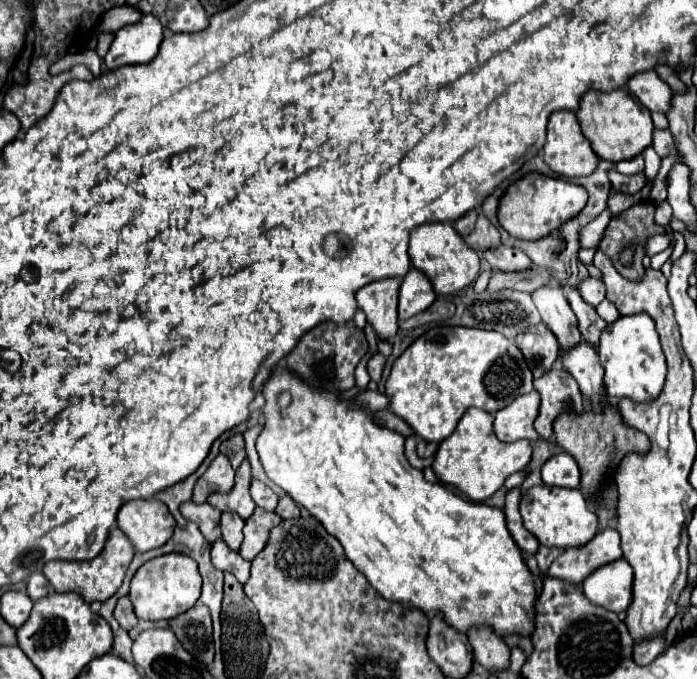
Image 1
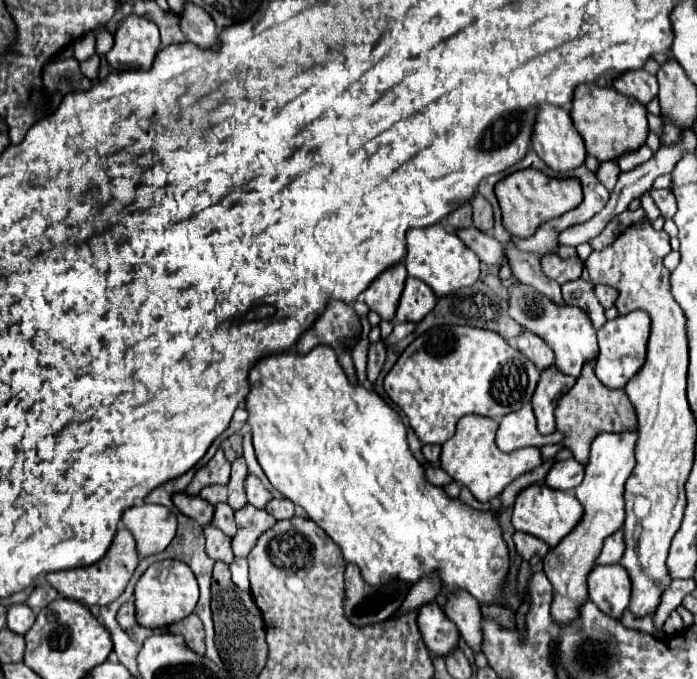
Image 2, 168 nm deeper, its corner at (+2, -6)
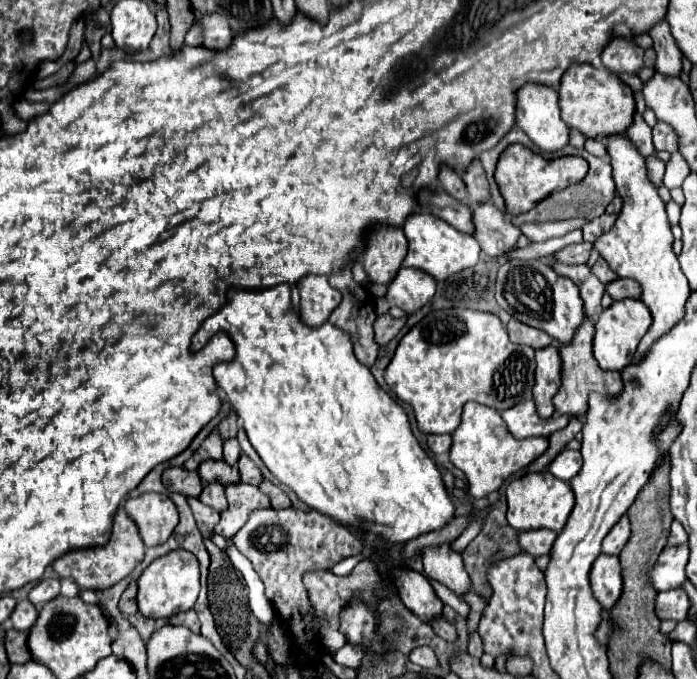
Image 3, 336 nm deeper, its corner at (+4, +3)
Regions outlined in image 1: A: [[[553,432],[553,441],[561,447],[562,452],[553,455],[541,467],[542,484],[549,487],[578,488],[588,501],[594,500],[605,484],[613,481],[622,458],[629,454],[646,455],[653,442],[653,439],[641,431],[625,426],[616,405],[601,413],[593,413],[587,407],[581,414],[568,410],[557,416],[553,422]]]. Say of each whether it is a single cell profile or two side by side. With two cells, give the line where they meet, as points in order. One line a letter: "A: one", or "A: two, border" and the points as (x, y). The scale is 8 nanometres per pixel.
A: two, border (562, 452), (567, 452), (577, 463), (580, 472), (578, 488)

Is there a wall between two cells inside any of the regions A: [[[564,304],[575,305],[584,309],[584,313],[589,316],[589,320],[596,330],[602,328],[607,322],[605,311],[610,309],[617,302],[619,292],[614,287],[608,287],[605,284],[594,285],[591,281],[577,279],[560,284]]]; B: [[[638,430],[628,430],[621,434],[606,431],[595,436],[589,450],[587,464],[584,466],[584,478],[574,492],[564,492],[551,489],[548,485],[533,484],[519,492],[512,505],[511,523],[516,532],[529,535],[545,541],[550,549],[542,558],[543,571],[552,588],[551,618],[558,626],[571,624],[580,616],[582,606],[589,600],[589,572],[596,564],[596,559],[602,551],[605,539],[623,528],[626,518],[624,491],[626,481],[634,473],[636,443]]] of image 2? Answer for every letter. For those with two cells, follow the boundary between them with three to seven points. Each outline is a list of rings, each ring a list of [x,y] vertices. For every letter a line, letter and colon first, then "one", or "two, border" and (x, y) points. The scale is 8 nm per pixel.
A: two, border (595, 285), (593, 288), (594, 295), (605, 310)
B: two, border (574, 492), (583, 509), (582, 516), (576, 525), (555, 546), (550, 548)

